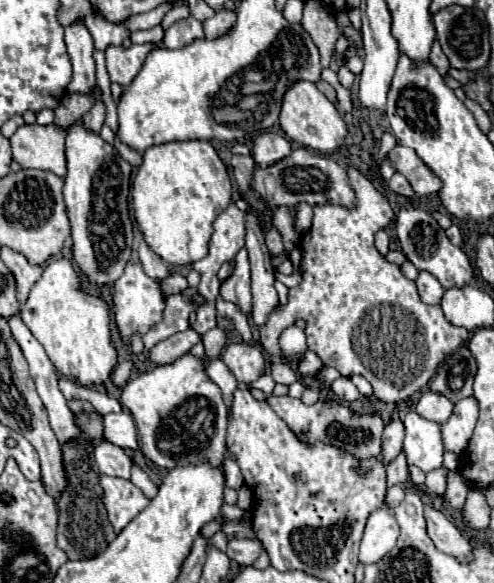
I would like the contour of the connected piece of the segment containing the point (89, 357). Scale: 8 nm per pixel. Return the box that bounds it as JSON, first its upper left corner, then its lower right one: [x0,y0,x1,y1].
[20,260,116,386]

